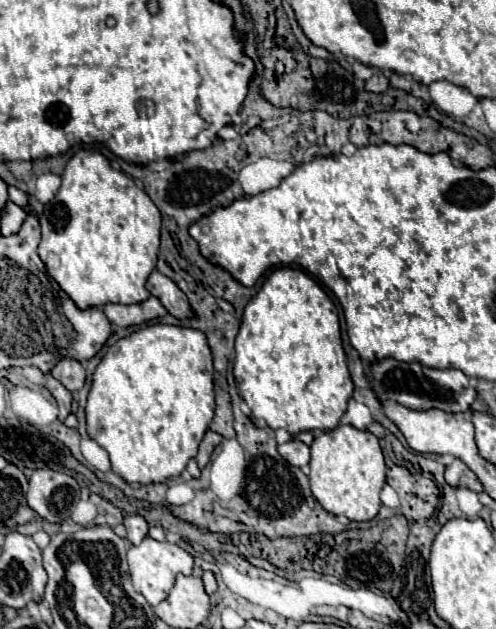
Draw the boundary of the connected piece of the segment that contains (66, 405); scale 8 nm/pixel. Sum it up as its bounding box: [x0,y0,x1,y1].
[45,377,73,421]

